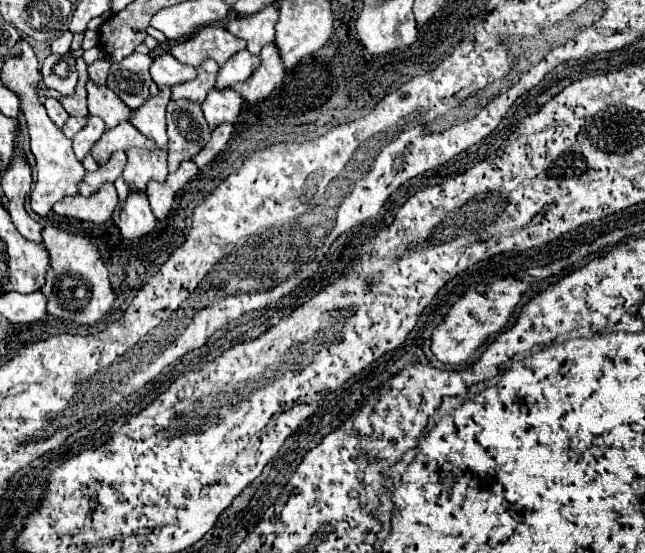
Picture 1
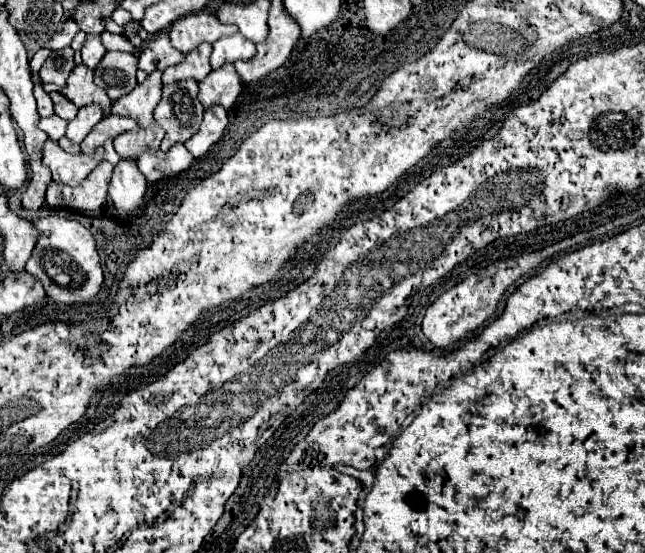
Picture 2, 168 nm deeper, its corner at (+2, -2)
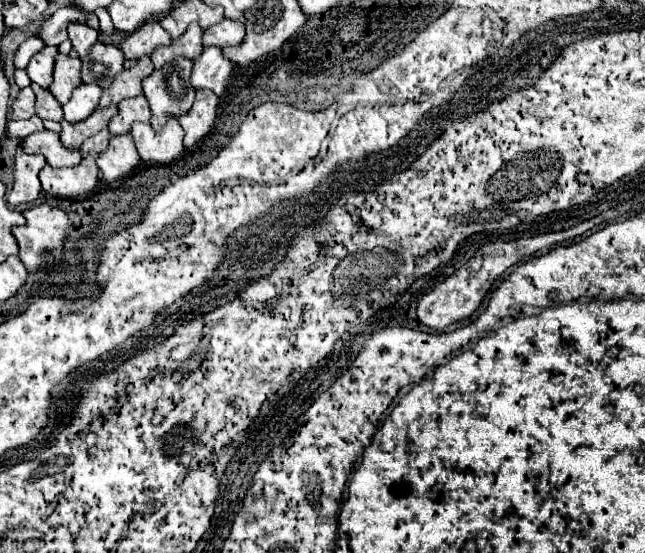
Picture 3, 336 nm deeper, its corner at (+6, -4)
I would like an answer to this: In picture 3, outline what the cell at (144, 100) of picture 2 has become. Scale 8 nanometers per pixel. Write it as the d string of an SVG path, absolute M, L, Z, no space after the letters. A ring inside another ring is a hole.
M141 56L135 66L125 68L123 72L119 72L119 76L115 76L115 82L111 82L111 88L103 90L103 96L99 98L99 104L105 108L111 102L119 104L123 98L133 98L143 94L141 88L141 80L145 76L149 76L153 72L153 64L149 56Z

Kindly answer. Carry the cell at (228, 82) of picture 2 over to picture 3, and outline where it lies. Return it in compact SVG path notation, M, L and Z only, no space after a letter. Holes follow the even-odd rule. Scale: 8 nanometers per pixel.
M203 48L199 58L193 60L191 84L193 88L207 88L221 96L227 88L231 70L231 60L227 60L219 48Z

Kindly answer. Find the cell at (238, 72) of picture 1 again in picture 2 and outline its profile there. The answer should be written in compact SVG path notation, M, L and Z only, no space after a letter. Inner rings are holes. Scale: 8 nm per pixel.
M237 32L237 34L225 36L213 44L211 66L217 70L219 66L223 66L227 62L233 64L237 60L251 60L255 52L257 52L255 44Z

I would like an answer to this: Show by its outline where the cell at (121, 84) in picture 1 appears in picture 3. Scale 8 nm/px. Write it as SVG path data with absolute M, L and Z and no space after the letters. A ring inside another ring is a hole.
M95 42L95 48L91 48L85 58L81 58L81 80L107 88L115 74L123 70L123 62L123 52L117 46Z

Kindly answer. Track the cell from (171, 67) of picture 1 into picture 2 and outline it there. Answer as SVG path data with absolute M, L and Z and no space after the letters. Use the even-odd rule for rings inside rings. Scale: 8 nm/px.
M165 32L157 34L157 38L149 40L149 44L139 54L139 70L145 74L151 74L155 70L165 70L169 66L177 66L177 62L183 62L183 54L175 50L169 42L169 36Z

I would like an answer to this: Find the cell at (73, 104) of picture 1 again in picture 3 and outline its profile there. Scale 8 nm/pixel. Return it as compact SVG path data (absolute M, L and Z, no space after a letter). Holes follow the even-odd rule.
M31 84L33 92L35 92L35 114L43 120L63 120L63 110L61 110L61 104L55 100L55 96L45 90L45 88L39 88L37 84Z

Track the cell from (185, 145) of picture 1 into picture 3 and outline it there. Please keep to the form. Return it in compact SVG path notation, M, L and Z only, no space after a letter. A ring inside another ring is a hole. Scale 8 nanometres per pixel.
M181 56L143 78L143 94L149 102L151 126L155 130L163 128L165 114L177 116L191 108L195 100L195 90L189 82L191 66L193 62Z

